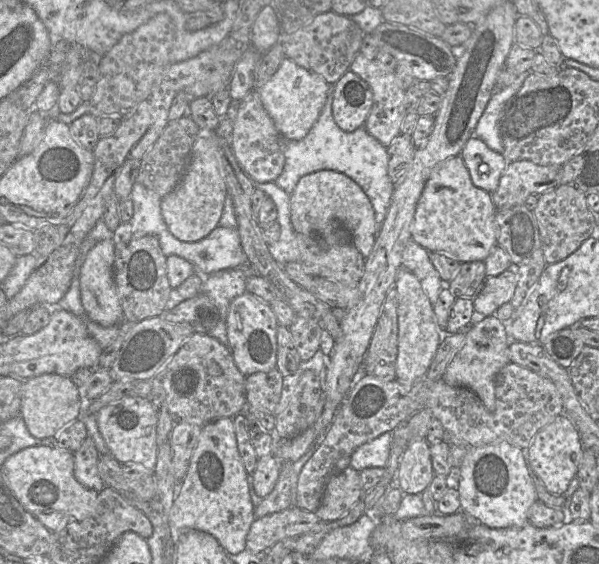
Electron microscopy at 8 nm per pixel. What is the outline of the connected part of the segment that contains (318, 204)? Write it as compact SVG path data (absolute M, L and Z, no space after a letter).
M320 170L303 176L290 195L291 224L296 233L315 235L323 240L322 235L327 233L333 224L340 224L350 234L351 241L364 258L371 253L376 237L373 207L362 188L351 178L334 170Z

